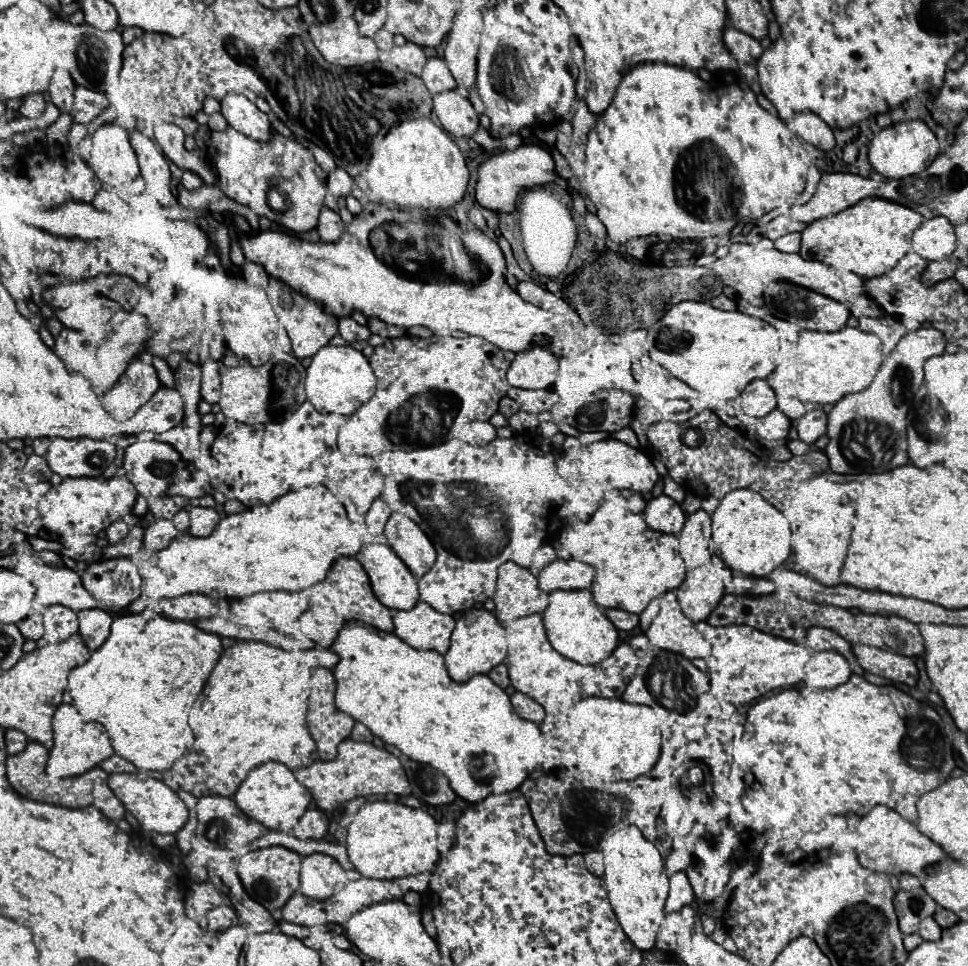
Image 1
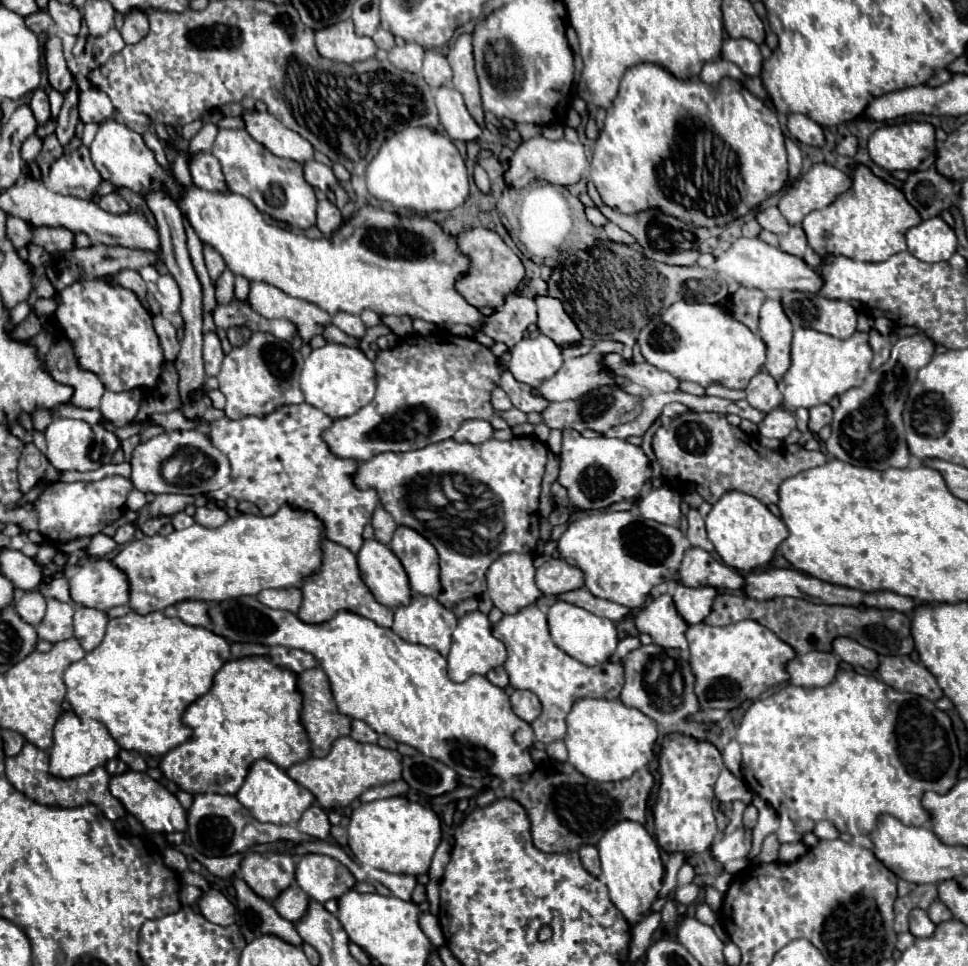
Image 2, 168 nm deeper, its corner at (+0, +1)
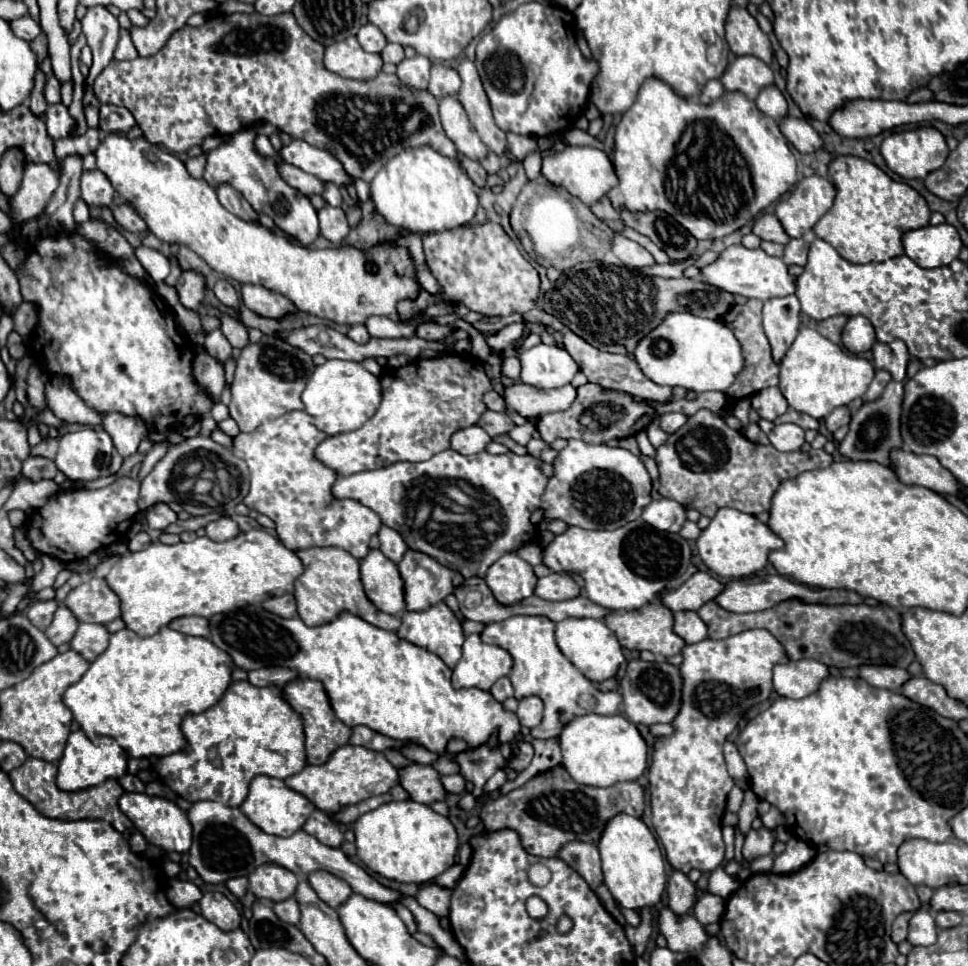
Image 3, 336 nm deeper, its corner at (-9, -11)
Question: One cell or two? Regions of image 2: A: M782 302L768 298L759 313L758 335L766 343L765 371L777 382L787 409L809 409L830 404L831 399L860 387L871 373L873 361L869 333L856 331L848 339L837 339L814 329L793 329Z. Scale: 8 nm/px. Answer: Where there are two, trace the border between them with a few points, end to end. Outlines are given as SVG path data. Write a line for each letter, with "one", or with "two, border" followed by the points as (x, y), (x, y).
A: two, border (794, 330), (791, 339), (789, 367), (777, 382)

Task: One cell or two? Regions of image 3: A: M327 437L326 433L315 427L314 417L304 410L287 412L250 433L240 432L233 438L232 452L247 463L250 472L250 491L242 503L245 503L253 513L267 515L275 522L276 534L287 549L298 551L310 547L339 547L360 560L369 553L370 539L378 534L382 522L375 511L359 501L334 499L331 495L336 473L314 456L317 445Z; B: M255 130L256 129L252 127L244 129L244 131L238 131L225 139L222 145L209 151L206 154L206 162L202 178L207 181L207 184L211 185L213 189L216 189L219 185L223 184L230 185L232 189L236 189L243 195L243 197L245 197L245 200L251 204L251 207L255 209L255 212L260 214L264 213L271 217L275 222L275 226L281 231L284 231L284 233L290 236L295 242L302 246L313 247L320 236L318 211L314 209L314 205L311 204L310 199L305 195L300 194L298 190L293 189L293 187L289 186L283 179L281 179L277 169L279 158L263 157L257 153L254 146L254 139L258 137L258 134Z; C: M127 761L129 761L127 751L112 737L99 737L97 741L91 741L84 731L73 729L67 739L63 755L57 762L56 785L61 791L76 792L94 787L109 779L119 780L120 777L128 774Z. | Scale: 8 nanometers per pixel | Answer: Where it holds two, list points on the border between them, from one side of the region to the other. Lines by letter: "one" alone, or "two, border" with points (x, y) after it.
A: one
B: one
C: one

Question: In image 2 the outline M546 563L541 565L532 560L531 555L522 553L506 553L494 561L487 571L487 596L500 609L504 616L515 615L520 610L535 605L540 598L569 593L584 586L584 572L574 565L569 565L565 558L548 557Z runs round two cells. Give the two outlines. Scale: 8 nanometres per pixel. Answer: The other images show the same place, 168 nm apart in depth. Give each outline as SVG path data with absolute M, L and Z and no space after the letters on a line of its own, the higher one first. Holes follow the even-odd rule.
M506 553L487 571L487 596L504 616L535 605L544 593L536 585L537 562L531 555Z
M548 557L546 563L538 563L536 585L544 596L555 596L569 593L584 586L584 572L574 565L569 565L565 558Z

